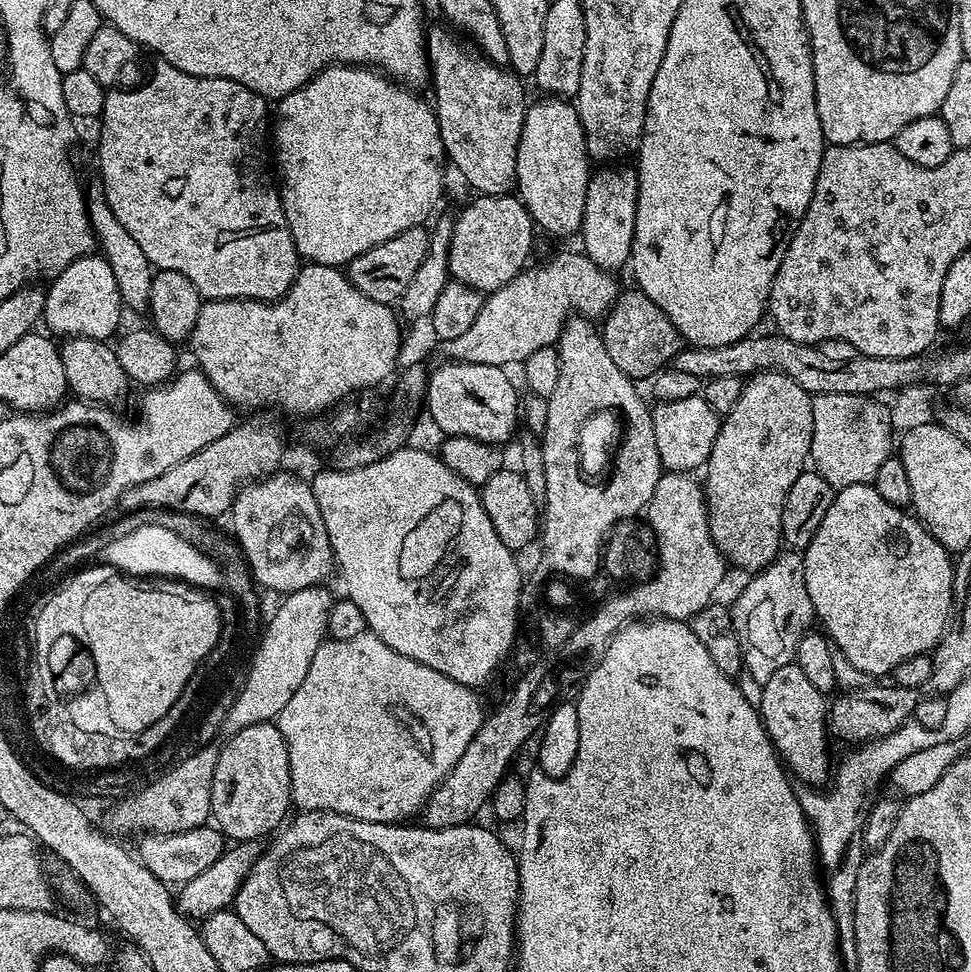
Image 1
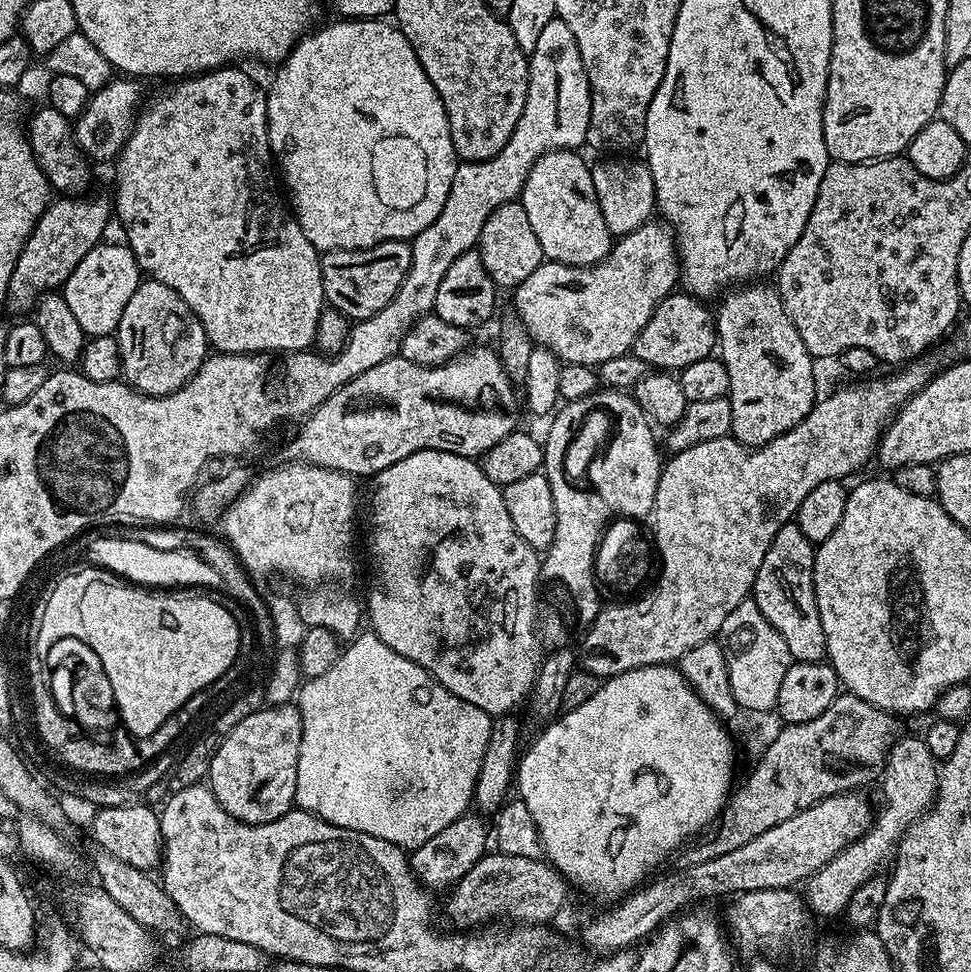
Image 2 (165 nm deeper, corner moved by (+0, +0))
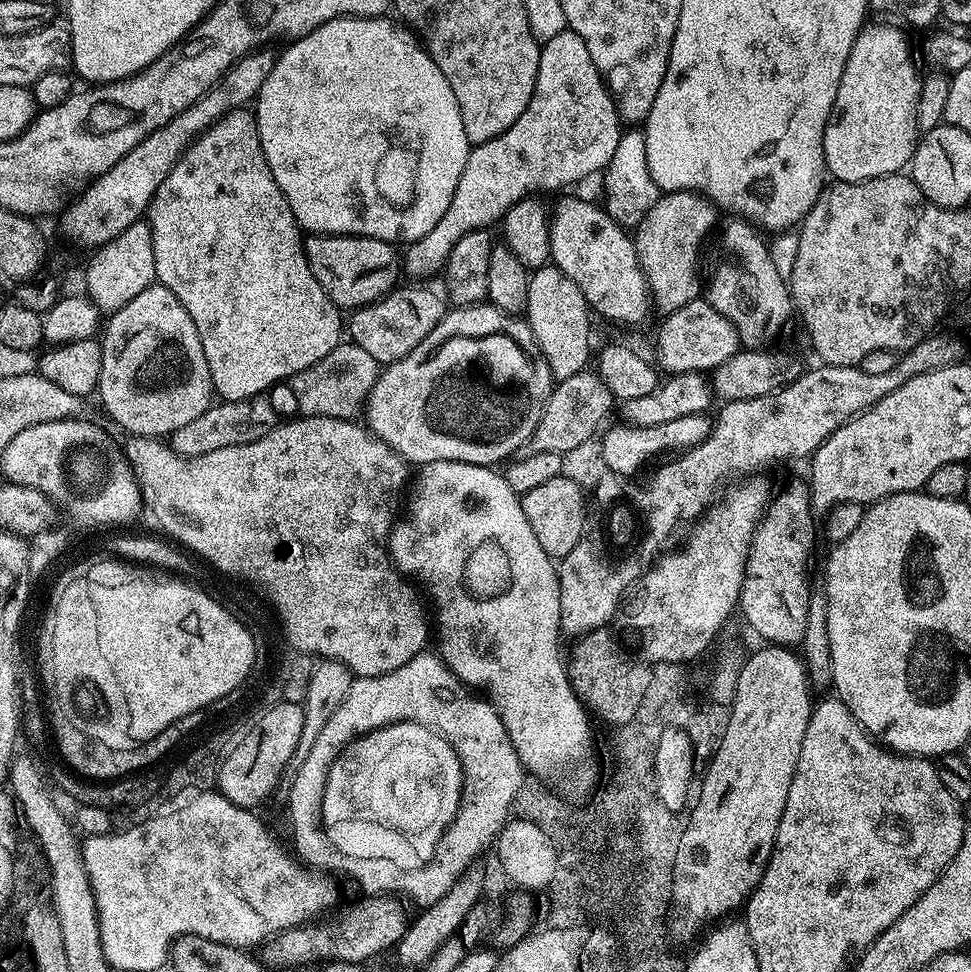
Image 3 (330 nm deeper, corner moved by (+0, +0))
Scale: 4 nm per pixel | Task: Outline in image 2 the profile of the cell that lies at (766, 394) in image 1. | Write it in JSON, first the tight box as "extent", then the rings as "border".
{"extent":[715,282,816,446],"border":[[[745,282],[723,293],[724,301],[720,309],[715,309],[716,338],[718,356],[723,360],[730,374],[728,401],[732,407],[732,431],[741,444],[759,446],[768,444],[774,438],[786,434],[816,404],[816,372],[812,369],[814,358],[806,350],[802,338],[798,338],[798,330],[794,322],[786,314],[782,306],[782,298],[775,287],[768,282]]]}

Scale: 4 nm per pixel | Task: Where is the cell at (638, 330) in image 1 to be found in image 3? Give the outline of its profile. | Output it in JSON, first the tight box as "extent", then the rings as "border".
{"extent":[655,298,742,374],"border":[[[697,298],[686,302],[686,306],[667,313],[661,320],[664,321],[661,322],[660,329],[656,332],[657,361],[655,360],[655,363],[661,369],[664,367],[665,373],[699,372],[701,374],[708,374],[711,373],[713,368],[717,368],[719,364],[724,362],[726,358],[730,358],[736,352],[741,351],[742,345],[740,336],[736,332],[736,327],[726,318],[722,318],[722,314],[718,314],[718,310],[714,310],[714,306],[709,304],[707,299]]]}

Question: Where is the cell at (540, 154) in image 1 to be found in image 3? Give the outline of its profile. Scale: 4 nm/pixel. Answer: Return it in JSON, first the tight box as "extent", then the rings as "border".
{"extent":[548,196,650,324],"border":[[[568,196],[565,200],[557,202],[556,209],[551,209],[548,225],[552,251],[550,260],[555,267],[562,270],[562,274],[566,274],[566,278],[570,278],[570,282],[574,282],[574,286],[578,286],[578,290],[582,290],[589,309],[595,315],[597,312],[608,320],[617,320],[620,324],[632,324],[635,320],[642,319],[647,314],[648,308],[650,312],[648,277],[640,266],[633,237],[629,233],[627,236],[624,233],[627,231],[616,223],[615,218],[609,216],[599,203],[596,204],[591,204],[580,196]]]}

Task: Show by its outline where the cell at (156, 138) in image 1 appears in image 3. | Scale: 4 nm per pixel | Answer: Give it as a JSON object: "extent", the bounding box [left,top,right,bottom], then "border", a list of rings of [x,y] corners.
{"extent":[146,107,342,401],"border":[[[247,107],[235,108],[232,112],[224,113],[215,124],[209,125],[181,152],[180,161],[172,165],[168,177],[160,183],[154,198],[148,204],[146,223],[148,229],[152,231],[156,280],[170,289],[174,298],[182,302],[186,314],[190,314],[200,335],[202,354],[206,354],[206,366],[210,366],[210,378],[215,395],[221,401],[250,400],[261,393],[267,393],[271,389],[271,384],[276,384],[279,380],[287,381],[294,374],[314,366],[314,362],[326,358],[330,350],[334,350],[342,343],[341,309],[328,297],[326,290],[322,290],[318,278],[314,278],[310,270],[302,243],[302,229],[290,210],[290,202],[286,202],[286,194],[282,194],[278,182],[274,182],[274,174],[270,174],[266,154],[262,154],[256,117]]]}

